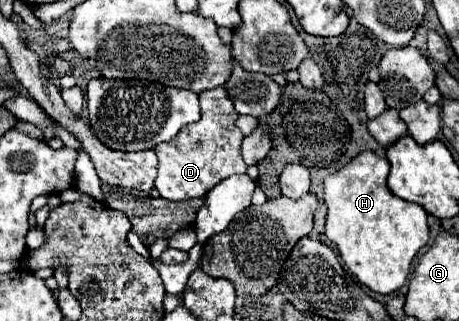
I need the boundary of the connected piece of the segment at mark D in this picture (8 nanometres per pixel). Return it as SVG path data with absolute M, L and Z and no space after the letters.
M216 87L210 91L204 91L200 95L200 109L202 119L186 125L180 129L180 133L160 143L154 151L158 155L158 177L156 177L156 189L160 197L170 201L184 201L194 197L204 197L214 185L218 185L222 179L246 173L248 165L242 161L240 145L242 145L242 131L234 125L238 113L234 111L234 103L228 97L224 87Z

